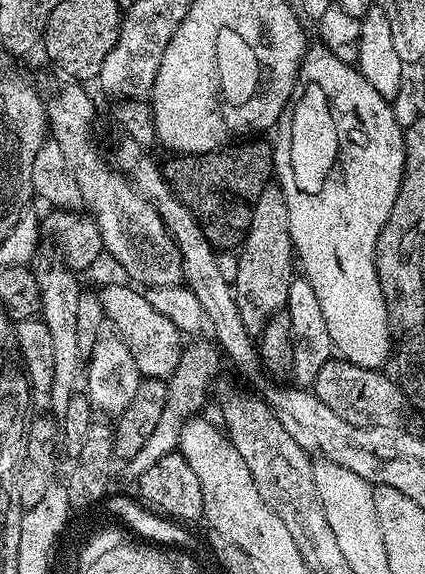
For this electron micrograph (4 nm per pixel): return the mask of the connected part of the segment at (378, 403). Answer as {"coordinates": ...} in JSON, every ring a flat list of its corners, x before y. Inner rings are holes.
{"coordinates":[[334,358,327,362,327,366,323,366,323,370,319,370,319,378,315,378,315,382,311,385,311,391,317,395,319,402,331,406,331,410,335,410,335,414,339,414,339,418,351,422,351,426,360,426,361,428,387,426,391,428,398,423,397,412,407,408,407,401,404,394,401,393,401,388,396,379,392,375,384,376,383,373,384,371,376,368,355,366,351,361,344,358]]}

